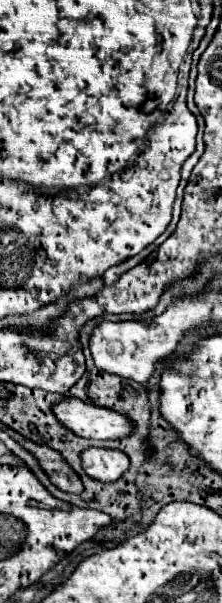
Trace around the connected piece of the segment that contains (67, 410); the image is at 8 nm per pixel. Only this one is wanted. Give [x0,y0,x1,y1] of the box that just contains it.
[54,398,134,440]

